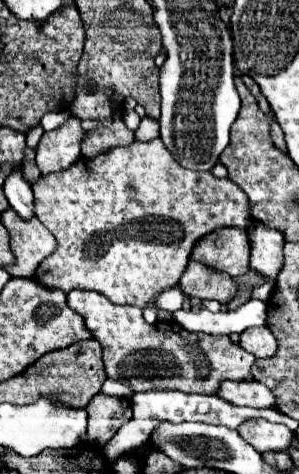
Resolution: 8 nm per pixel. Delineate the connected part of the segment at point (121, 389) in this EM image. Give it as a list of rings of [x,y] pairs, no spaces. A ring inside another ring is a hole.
[[[107,378],[104,382],[101,393],[105,395],[131,398],[133,396],[133,419],[129,423],[125,423],[125,441],[131,443],[141,443],[141,431],[143,433],[151,433],[151,429],[155,427],[157,421],[171,421],[171,423],[181,423],[181,421],[201,421],[201,423],[211,423],[211,425],[223,425],[229,429],[239,429],[245,421],[261,417],[261,409],[251,409],[251,407],[237,407],[227,403],[225,399],[217,397],[217,395],[189,395],[189,393],[181,393],[181,391],[147,391],[147,393],[135,393],[126,383],[115,381]]]

